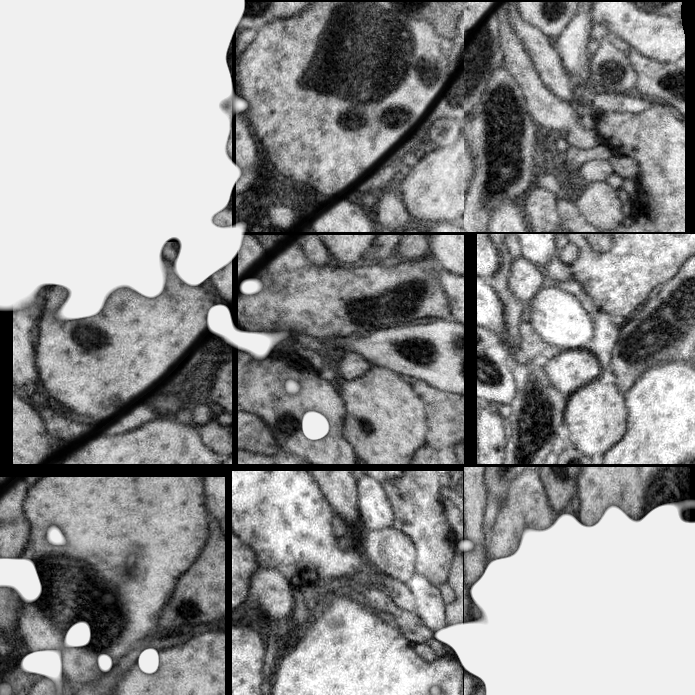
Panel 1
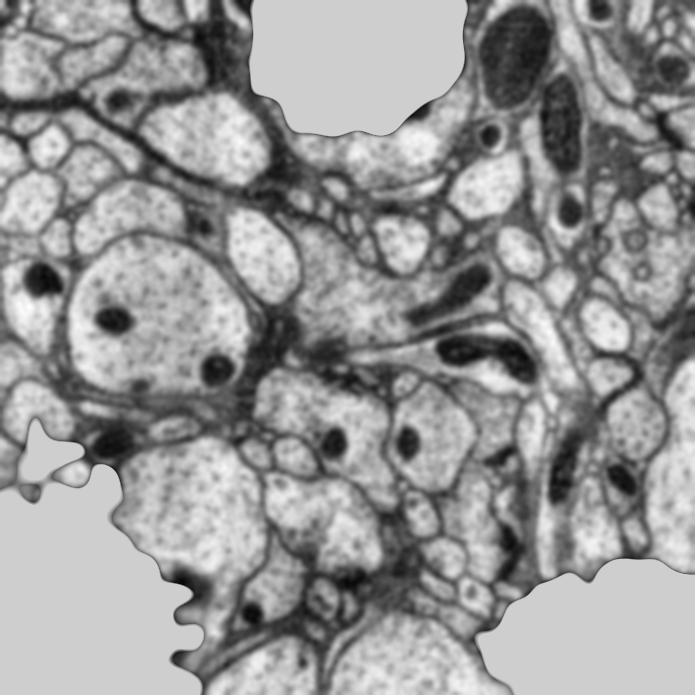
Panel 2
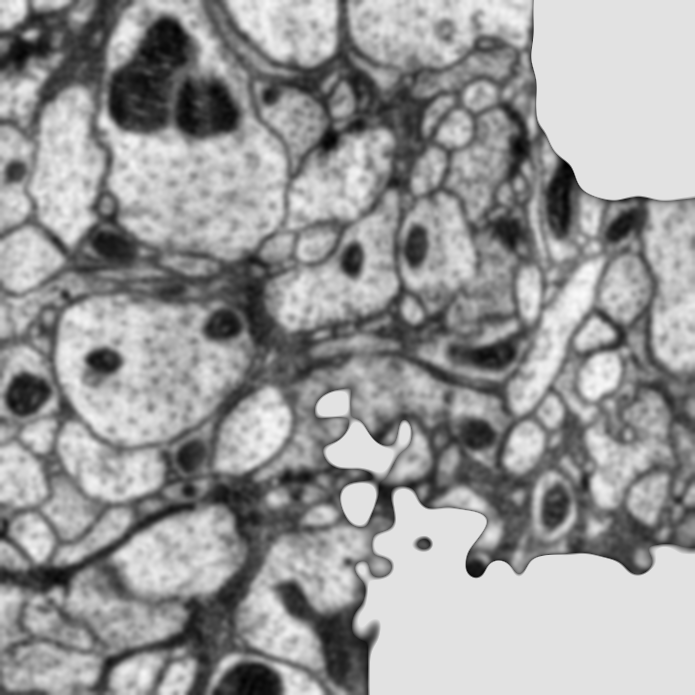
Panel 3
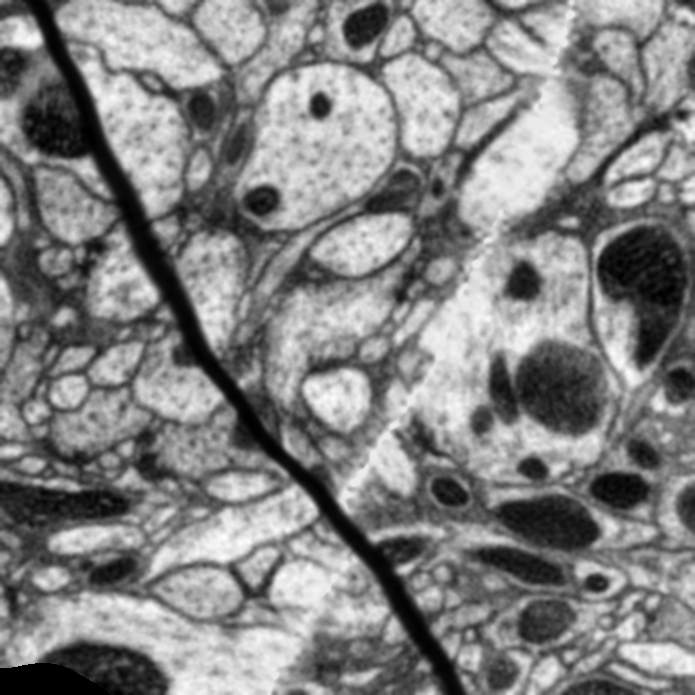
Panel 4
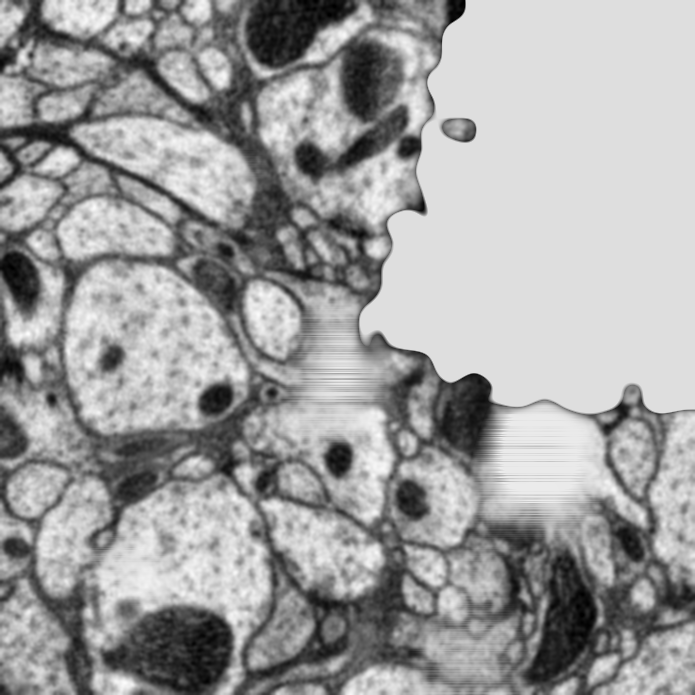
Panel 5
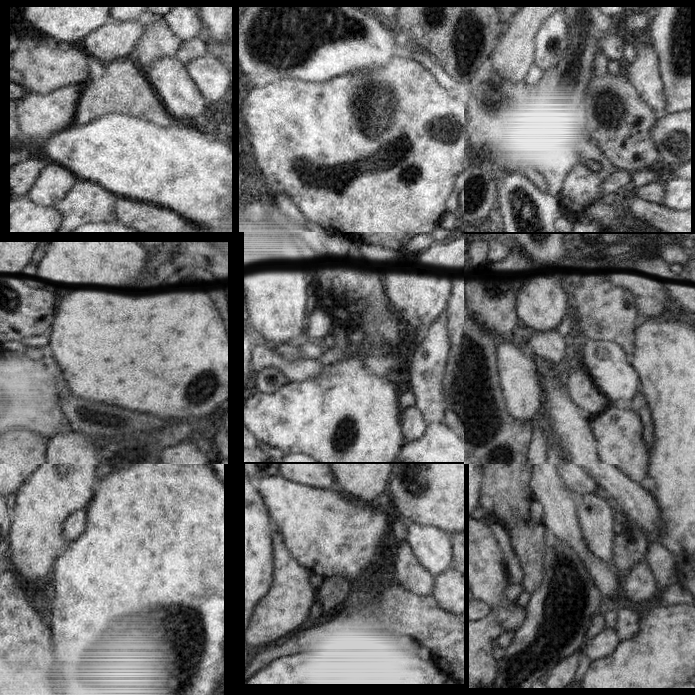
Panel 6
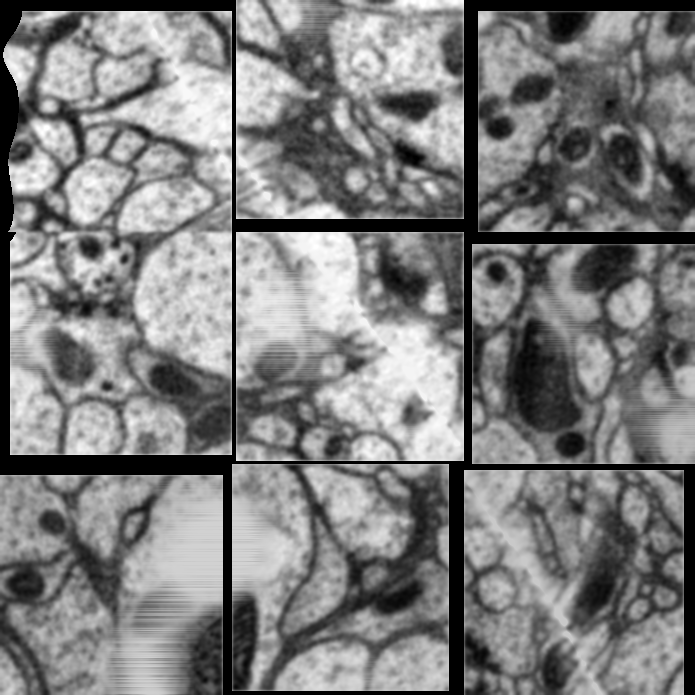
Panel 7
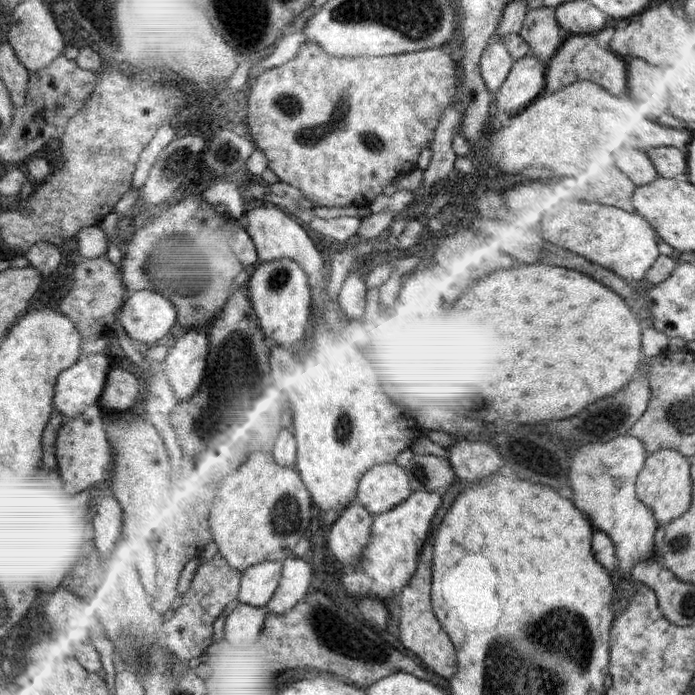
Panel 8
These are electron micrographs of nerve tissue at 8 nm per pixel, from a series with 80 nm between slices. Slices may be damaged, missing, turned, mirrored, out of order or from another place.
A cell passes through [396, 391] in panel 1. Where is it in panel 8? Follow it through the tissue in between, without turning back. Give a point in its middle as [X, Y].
[261, 513]

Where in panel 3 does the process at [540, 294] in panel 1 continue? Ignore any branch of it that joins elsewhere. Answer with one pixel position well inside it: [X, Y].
[601, 372]

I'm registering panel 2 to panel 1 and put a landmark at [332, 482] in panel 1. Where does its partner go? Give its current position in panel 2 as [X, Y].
[377, 497]

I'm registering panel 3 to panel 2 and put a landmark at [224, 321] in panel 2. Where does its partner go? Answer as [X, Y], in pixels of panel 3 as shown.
[219, 369]

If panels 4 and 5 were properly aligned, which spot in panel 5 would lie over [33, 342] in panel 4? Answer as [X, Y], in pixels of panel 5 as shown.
[407, 640]

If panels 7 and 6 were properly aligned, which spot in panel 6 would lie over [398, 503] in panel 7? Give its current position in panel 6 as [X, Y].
[354, 515]

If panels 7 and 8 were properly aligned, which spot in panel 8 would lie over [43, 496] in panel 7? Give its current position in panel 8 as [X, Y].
[689, 520]

